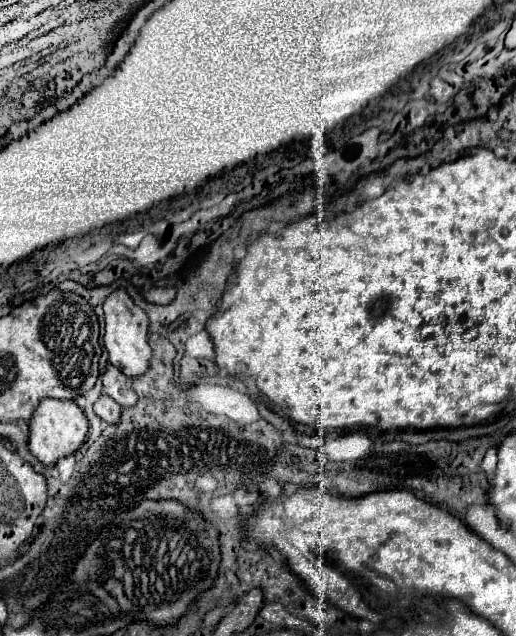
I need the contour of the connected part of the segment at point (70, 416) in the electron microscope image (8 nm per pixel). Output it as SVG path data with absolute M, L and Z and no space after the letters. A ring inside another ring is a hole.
M42 400L30 418L30 452L46 466L76 452L88 432L88 420L74 400Z

